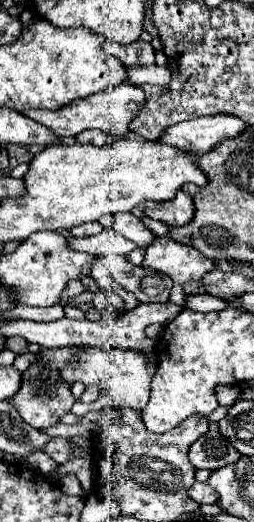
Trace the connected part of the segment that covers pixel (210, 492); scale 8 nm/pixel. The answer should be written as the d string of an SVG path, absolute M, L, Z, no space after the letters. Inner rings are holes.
M198 481L188 489L188 497L192 497L192 501L196 503L216 503L218 499L216 491L208 483L198 483Z

